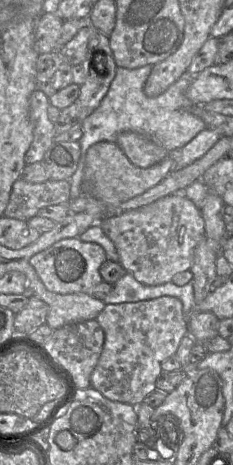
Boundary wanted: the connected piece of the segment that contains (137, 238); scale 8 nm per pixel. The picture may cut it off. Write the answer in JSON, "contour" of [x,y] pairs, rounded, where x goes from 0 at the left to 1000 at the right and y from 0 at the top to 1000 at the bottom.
{"contour":[[[747,415],[562,454],[476,465],[429,477],[429,488],[485,518],[511,546],[511,566],[597,606],[670,615],[734,606],[760,587],[815,581],[837,535],[880,508],[880,480],[863,449],[785,415]]]}

